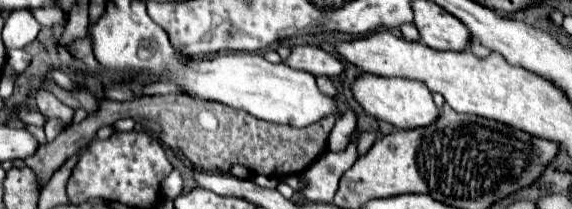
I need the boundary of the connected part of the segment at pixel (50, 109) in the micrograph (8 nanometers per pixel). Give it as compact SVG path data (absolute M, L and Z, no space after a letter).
M41 86L37 92L35 92L35 102L37 102L37 108L39 112L45 116L45 118L61 118L67 126L71 124L71 118L73 118L73 110L69 106L65 106L53 92L49 92L45 86Z

